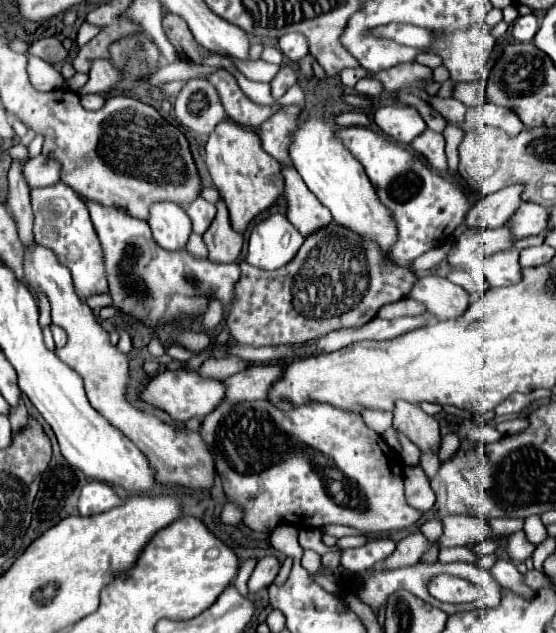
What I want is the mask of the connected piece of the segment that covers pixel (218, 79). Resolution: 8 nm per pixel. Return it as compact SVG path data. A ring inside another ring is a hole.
M219 70L215 74L209 76L209 82L215 84L219 96L221 96L221 102L227 110L227 114L235 120L235 122L241 122L241 124L249 124L249 126L259 126L263 124L267 118L271 118L275 112L281 110L279 104L273 104L273 106L263 106L263 104L257 104L253 100L249 100L243 90L239 88L237 80L233 74L229 74L227 70Z

